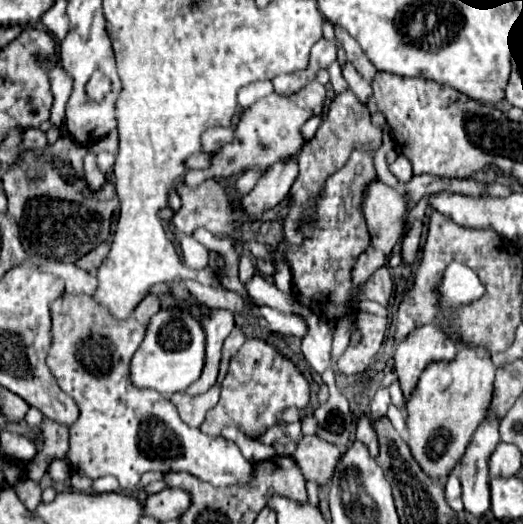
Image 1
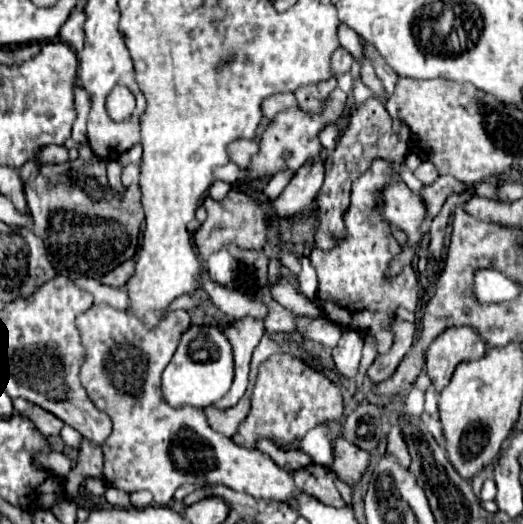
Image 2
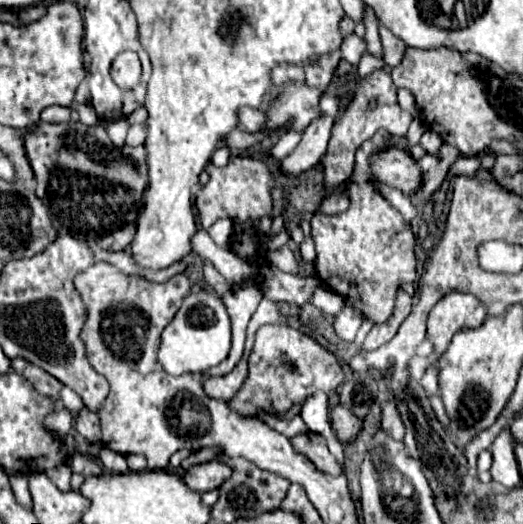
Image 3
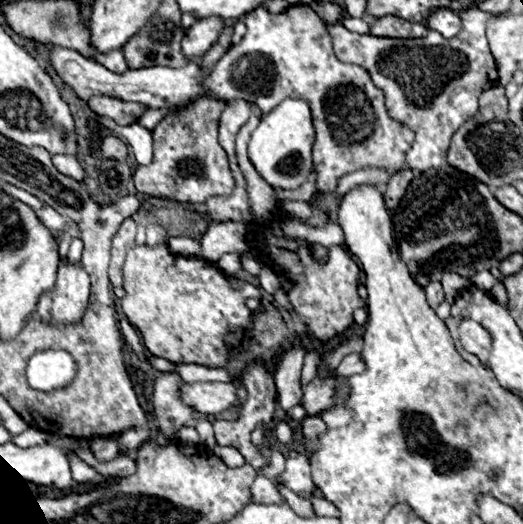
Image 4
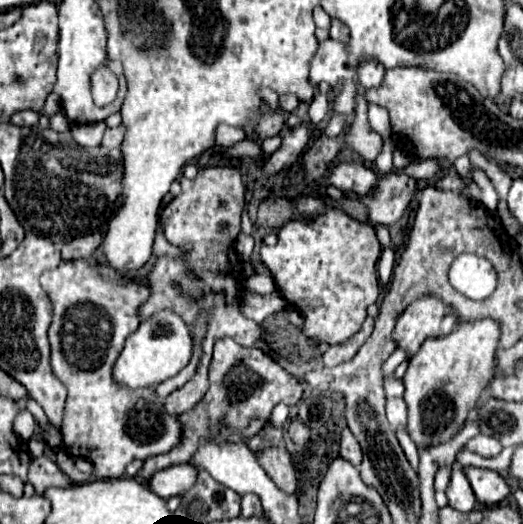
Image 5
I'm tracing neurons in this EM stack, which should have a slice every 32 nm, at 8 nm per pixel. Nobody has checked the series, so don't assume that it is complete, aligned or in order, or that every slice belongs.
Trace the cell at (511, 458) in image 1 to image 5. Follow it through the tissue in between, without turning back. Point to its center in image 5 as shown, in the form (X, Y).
(484, 446)

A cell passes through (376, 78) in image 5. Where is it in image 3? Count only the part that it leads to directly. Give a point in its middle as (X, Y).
(394, 50)

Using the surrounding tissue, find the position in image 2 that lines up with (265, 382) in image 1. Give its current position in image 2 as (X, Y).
(296, 390)

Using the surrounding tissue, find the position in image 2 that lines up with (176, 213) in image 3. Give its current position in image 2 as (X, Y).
(175, 250)

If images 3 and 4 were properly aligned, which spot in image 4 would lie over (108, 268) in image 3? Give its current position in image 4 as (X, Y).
(391, 159)

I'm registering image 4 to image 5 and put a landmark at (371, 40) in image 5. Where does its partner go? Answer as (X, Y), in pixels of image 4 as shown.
(276, 517)

